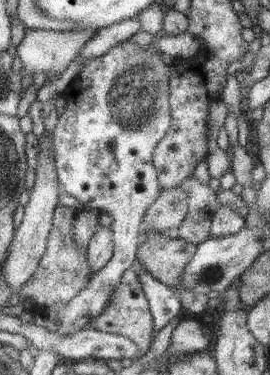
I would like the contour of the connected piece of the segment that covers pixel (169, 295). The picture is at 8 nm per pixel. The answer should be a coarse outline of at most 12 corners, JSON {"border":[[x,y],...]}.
{"border":[[135,270],[152,315],[152,341],[161,327],[180,314],[175,291]]}

